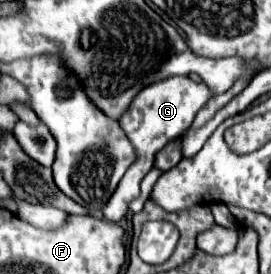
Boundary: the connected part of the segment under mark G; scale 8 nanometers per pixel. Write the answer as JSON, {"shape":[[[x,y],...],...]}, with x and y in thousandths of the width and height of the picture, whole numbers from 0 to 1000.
{"shape":[[[701,281],[605,288],[605,296],[568,303],[546,325],[517,332],[517,347],[502,347],[502,361],[487,369],[480,405],[458,412],[458,427],[443,427],[443,456],[458,464],[458,485],[472,493],[472,507],[487,515],[487,529],[502,536],[502,558],[517,566],[517,580],[502,580],[502,595],[465,624],[458,653],[443,661],[443,682],[421,697],[413,726],[376,763],[391,807],[435,814],[443,799],[458,799],[458,785],[472,777],[472,741],[517,712],[517,668],[524,668],[531,639],[561,617],[576,558],[605,529],[620,529],[627,515],[657,507],[679,478],[694,478],[694,464],[708,456],[723,412],[782,354],[797,354],[797,339],[760,303],[745,303],[745,296],[716,303]]]}

